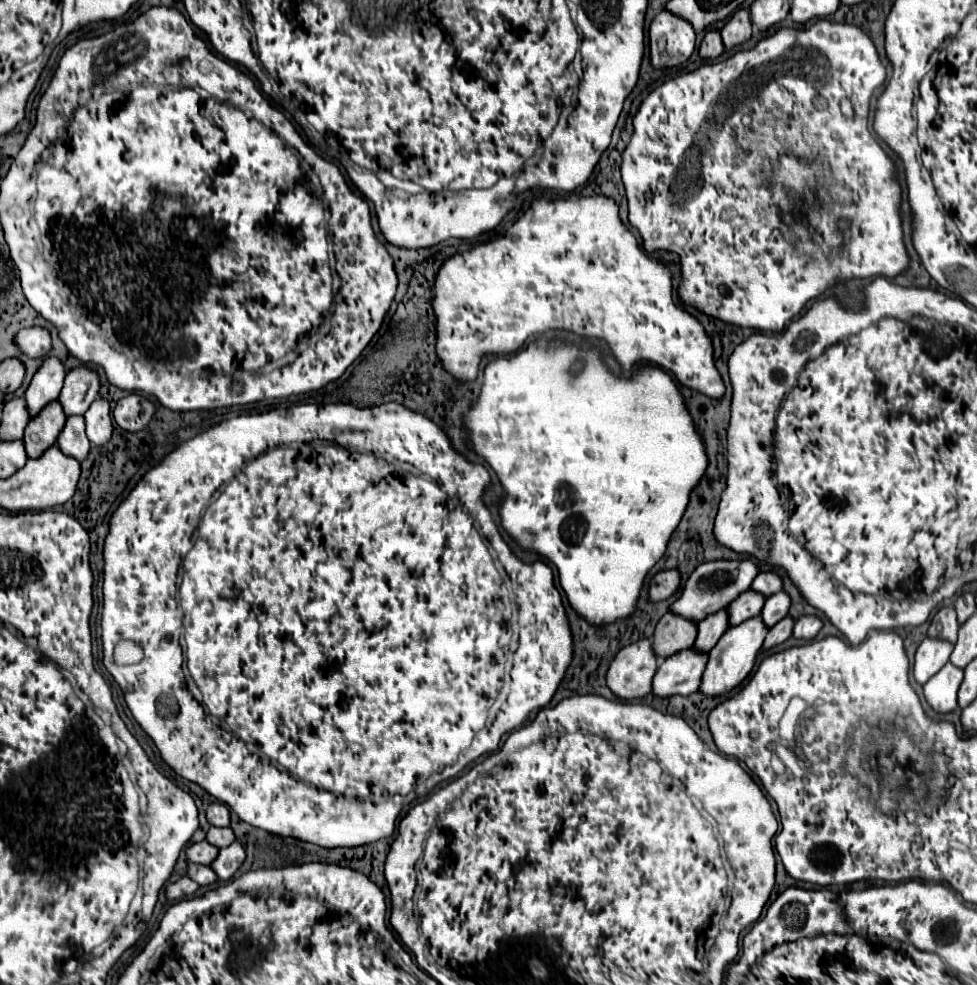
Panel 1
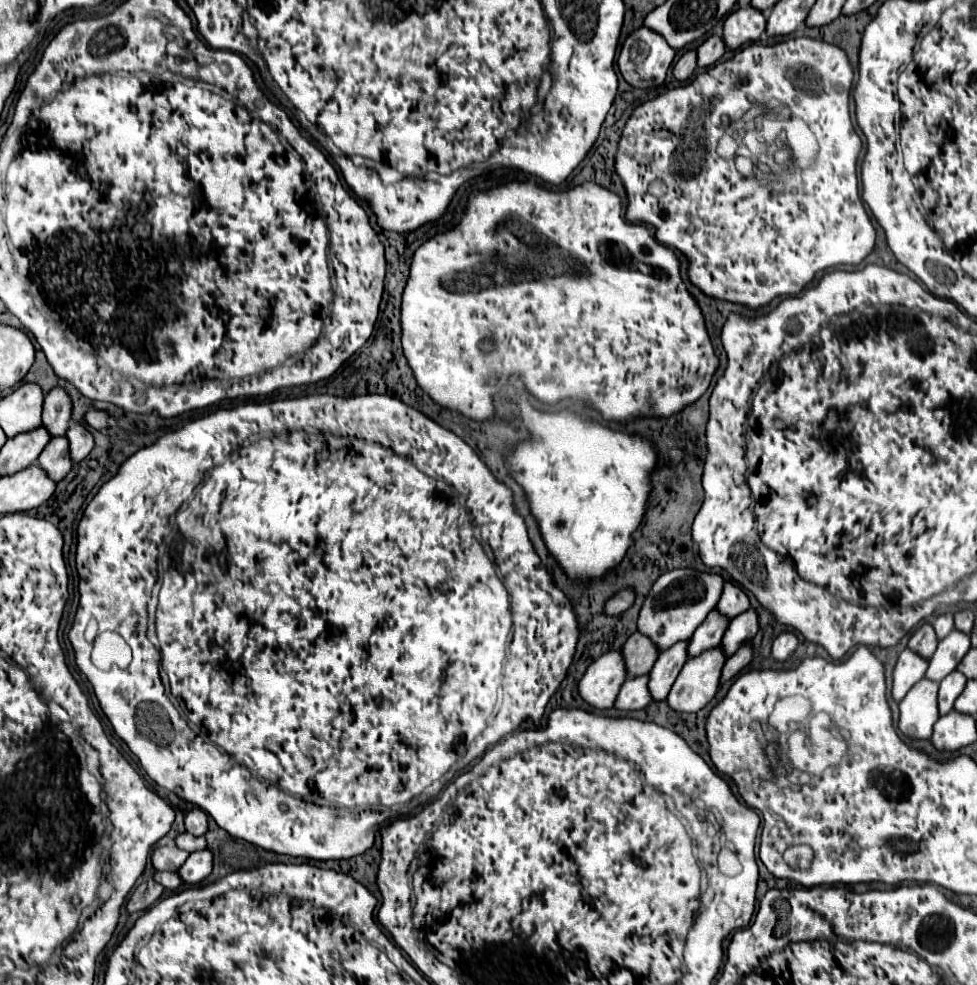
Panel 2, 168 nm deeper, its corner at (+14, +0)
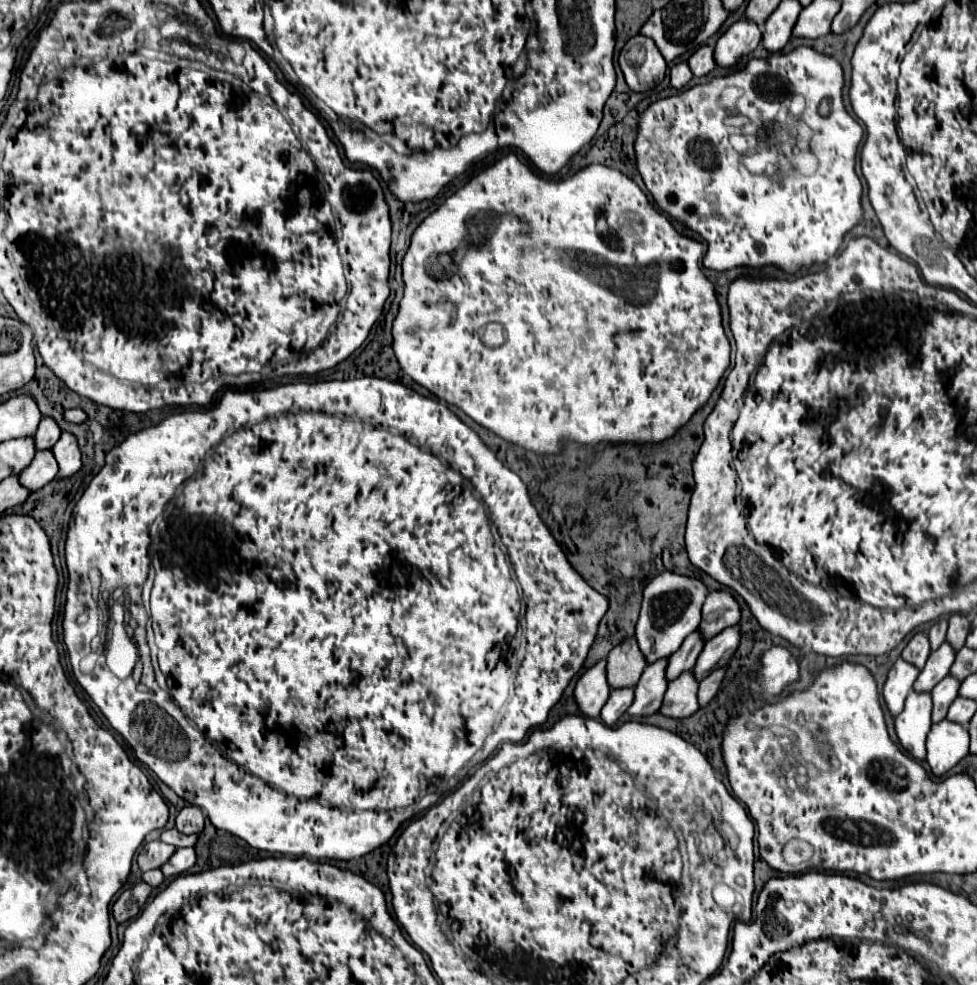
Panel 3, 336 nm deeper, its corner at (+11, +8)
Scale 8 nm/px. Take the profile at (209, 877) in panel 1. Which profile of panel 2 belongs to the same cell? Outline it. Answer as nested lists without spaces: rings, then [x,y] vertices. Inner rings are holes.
[[[156,872],[154,874],[154,880],[158,884],[162,884],[166,890],[176,890],[182,884],[182,880],[178,878],[176,872]]]

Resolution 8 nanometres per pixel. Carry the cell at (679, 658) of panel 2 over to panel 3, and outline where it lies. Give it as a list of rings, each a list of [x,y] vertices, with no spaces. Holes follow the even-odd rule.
[[[661,658],[645,668],[645,672],[641,674],[641,680],[635,686],[635,700],[629,708],[629,714],[647,716],[661,708],[661,702],[669,684],[665,676],[667,664],[669,664],[669,658]]]

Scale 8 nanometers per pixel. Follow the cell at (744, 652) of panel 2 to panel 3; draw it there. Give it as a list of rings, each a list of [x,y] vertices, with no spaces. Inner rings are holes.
[[[719,668],[701,680],[701,684],[699,684],[699,704],[701,706],[707,706],[707,702],[717,694],[725,672],[727,672],[727,668]]]

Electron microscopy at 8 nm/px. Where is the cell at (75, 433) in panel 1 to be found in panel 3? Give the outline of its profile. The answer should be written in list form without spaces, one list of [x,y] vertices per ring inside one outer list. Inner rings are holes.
[[[47,448],[47,450],[41,450],[35,454],[33,462],[19,474],[19,478],[31,492],[35,492],[35,490],[43,488],[45,484],[49,484],[53,480],[53,476],[57,476],[57,472],[59,472],[57,460],[55,460],[53,452],[49,452],[49,448]]]

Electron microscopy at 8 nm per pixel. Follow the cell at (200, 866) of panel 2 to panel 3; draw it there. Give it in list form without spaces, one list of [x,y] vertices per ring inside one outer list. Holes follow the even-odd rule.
[[[179,848],[179,850],[175,850],[175,854],[169,858],[169,862],[165,862],[165,864],[161,866],[161,870],[163,870],[163,874],[165,874],[167,878],[171,878],[171,876],[177,876],[177,874],[181,874],[181,872],[187,872],[189,868],[195,866],[195,862],[197,862],[195,848]]]

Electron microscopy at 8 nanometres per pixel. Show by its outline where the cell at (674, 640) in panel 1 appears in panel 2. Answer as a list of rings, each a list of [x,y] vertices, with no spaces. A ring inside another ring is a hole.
[[[634,632],[622,646],[622,656],[624,656],[628,678],[636,678],[650,672],[650,668],[658,658],[658,648],[654,648],[654,644],[646,636]]]

